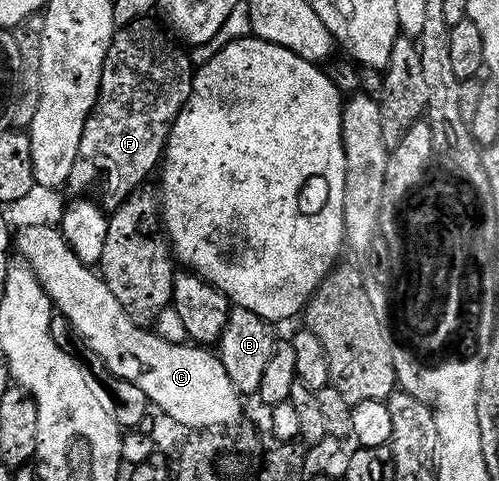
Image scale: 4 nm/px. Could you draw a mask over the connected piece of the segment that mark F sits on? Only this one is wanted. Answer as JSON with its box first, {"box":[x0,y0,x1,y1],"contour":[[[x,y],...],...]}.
{"box":[66,17,196,213],"contour":[[[150,17],[137,19],[115,34],[114,43],[104,61],[98,100],[86,123],[80,153],[76,157],[76,165],[72,165],[72,177],[68,177],[66,182],[68,191],[74,197],[93,197],[107,213],[118,211],[120,205],[124,205],[128,197],[132,197],[132,193],[136,193],[136,189],[149,180],[146,178],[159,170],[170,134],[174,132],[174,122],[185,109],[194,88],[196,68],[190,62],[189,54],[185,50],[182,52],[177,47],[179,44],[169,34],[166,36],[162,32],[161,22],[153,23],[152,20]]]}

